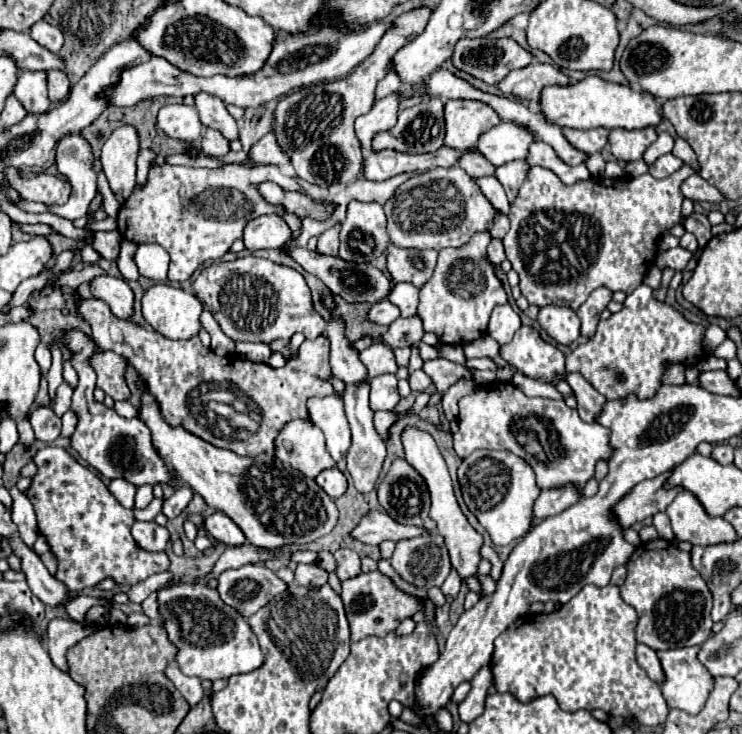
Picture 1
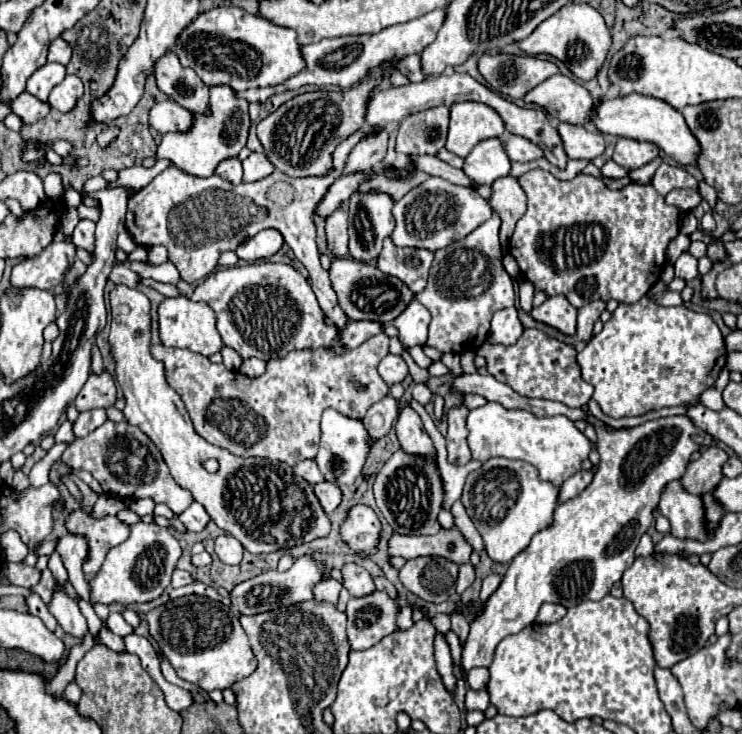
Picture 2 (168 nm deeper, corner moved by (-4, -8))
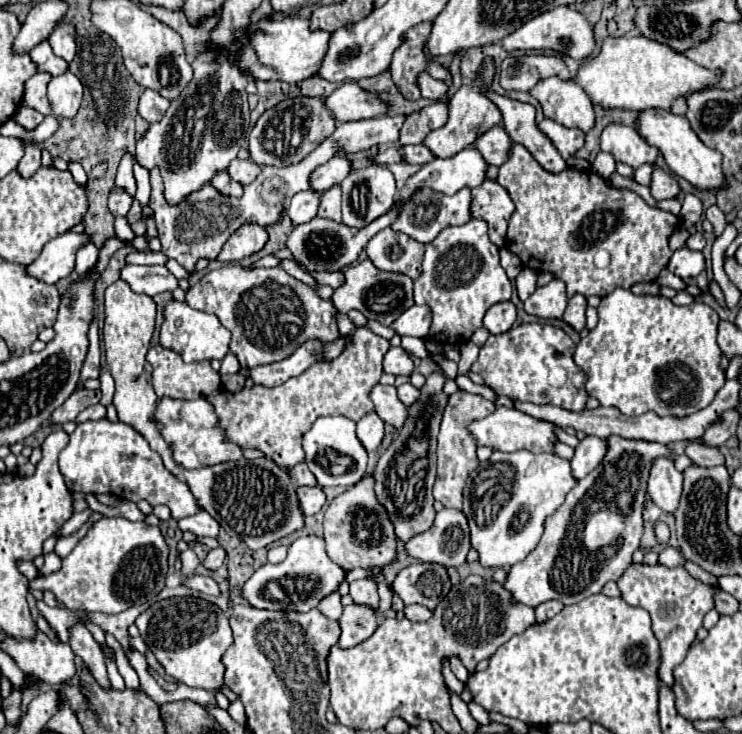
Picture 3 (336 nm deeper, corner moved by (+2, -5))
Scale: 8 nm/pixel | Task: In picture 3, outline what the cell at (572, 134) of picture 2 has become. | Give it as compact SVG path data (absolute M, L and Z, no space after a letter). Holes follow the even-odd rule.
M543 119L539 129L553 141L563 159L573 157L585 145L585 133L581 129L563 127L553 119Z

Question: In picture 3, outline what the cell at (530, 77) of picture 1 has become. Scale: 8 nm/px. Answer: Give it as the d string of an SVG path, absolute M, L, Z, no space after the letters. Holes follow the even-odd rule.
M553 75L541 79L529 93L541 103L545 117L565 127L577 127L587 133L595 125L595 113L589 95L571 79Z

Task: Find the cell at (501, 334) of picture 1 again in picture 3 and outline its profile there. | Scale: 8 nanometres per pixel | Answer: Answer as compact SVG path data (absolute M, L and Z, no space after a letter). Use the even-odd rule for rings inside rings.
M511 301L493 305L483 319L485 329L489 329L491 335L501 335L505 331L509 331L515 323L515 305Z

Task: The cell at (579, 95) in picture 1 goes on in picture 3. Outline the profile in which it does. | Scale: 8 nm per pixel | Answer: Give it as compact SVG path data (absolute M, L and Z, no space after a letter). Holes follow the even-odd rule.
M643 109L637 113L635 129L649 145L657 147L663 153L669 169L673 173L677 173L679 177L687 179L691 185L695 185L699 189L723 187L725 177L721 173L721 153L703 145L683 115L675 115L675 113L665 111L665 109Z

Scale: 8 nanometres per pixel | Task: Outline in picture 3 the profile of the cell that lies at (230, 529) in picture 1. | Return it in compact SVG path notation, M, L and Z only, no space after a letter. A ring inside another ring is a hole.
M219 545L219 547L215 547L215 549L211 549L209 553L207 553L207 557L205 557L205 567L207 569L217 569L217 567L221 567L223 565L223 561L225 561L225 557L227 557L227 551Z

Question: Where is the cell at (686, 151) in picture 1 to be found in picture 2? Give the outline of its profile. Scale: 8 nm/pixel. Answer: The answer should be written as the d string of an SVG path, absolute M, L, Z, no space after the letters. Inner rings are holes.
M703 180L703 182L699 182L699 194L709 202L711 210L715 210L715 204L717 204L717 192L715 192L715 188L711 188L711 186L705 184L705 180Z

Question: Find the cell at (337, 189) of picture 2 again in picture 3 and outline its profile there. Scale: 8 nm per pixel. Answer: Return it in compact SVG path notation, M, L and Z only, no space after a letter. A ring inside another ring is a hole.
M307 189L307 191L297 193L291 199L291 203L289 203L287 215L293 219L295 225L301 225L301 223L311 221L313 217L317 217L317 209L319 209L321 197L323 197L323 193L321 191L315 191L315 189Z

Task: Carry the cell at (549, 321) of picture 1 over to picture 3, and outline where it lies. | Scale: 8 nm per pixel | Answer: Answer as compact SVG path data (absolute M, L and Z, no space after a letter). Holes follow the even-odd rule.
M553 279L549 285L535 289L535 293L525 301L525 311L541 319L561 319L565 307L565 285L559 279Z

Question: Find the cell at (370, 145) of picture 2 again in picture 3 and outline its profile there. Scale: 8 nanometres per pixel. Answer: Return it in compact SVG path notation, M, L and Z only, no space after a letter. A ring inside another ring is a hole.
M333 157L331 161L327 161L319 169L315 169L315 173L311 175L311 187L317 191L327 191L327 189L339 185L351 171L353 171L351 159Z

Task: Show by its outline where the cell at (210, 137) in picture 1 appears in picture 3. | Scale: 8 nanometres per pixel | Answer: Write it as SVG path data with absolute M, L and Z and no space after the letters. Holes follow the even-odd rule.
M227 169L219 171L219 173L211 179L211 183L213 183L213 185L215 185L215 189L219 189L223 195L233 195L233 197L239 197L239 193L243 193L243 187L241 187L237 181L233 181L233 179L229 177Z

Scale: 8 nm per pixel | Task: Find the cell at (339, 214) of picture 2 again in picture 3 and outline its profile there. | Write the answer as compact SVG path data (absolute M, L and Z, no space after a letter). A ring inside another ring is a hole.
M335 185L323 193L323 199L319 205L319 217L331 219L337 223L341 221L341 189L339 189L339 185Z

